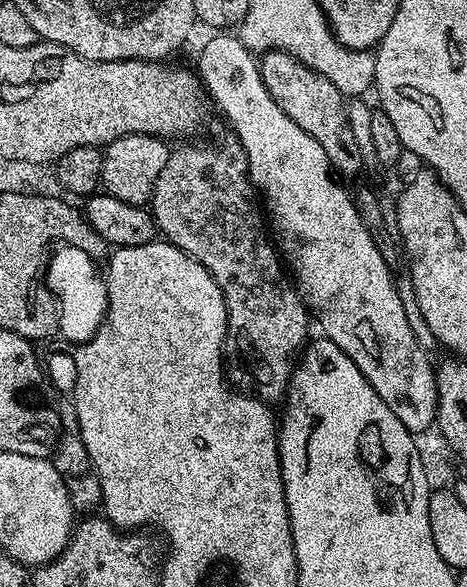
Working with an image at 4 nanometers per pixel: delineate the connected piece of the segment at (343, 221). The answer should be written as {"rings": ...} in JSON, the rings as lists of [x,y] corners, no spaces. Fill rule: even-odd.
{"rings":[[[211,35],[199,53],[198,76],[206,96],[219,104],[219,109],[231,120],[230,128],[238,137],[247,156],[247,173],[260,198],[267,197],[265,209],[269,214],[269,229],[274,244],[293,278],[293,284],[303,298],[304,305],[319,320],[322,336],[337,343],[365,375],[365,379],[381,395],[385,407],[401,419],[412,435],[430,430],[436,424],[439,412],[439,392],[435,386],[435,365],[415,338],[416,330],[407,321],[405,307],[399,298],[396,278],[391,278],[392,266],[381,259],[381,251],[373,243],[369,231],[359,214],[352,194],[346,193],[337,180],[325,155],[325,147],[313,139],[269,95],[259,74],[259,61],[252,50],[244,47],[235,35]]]}

